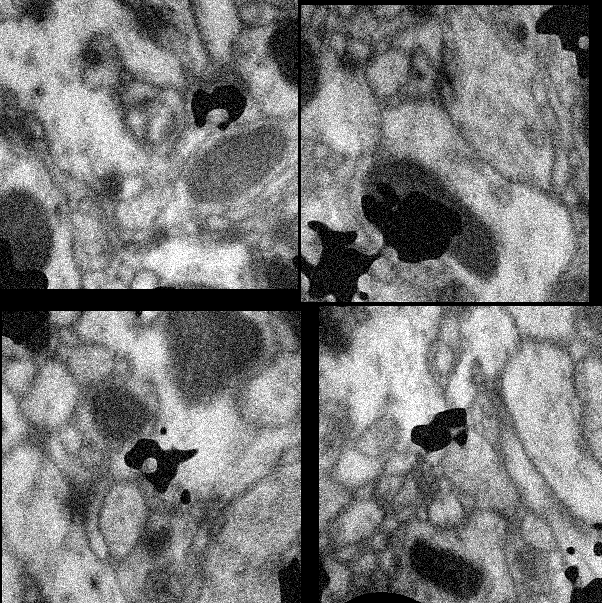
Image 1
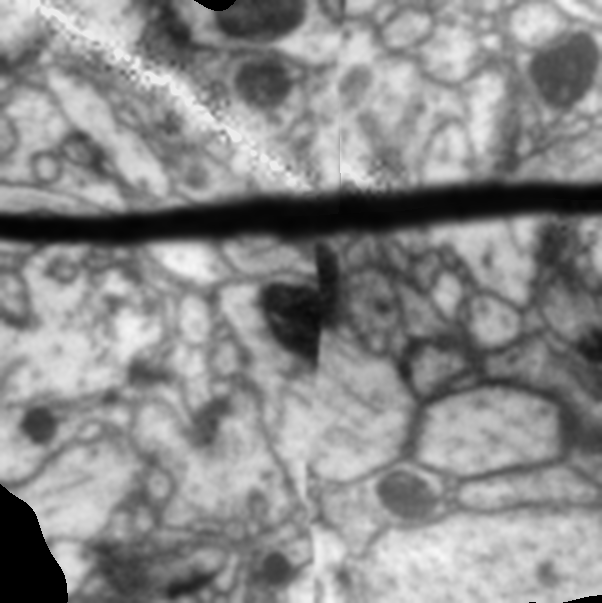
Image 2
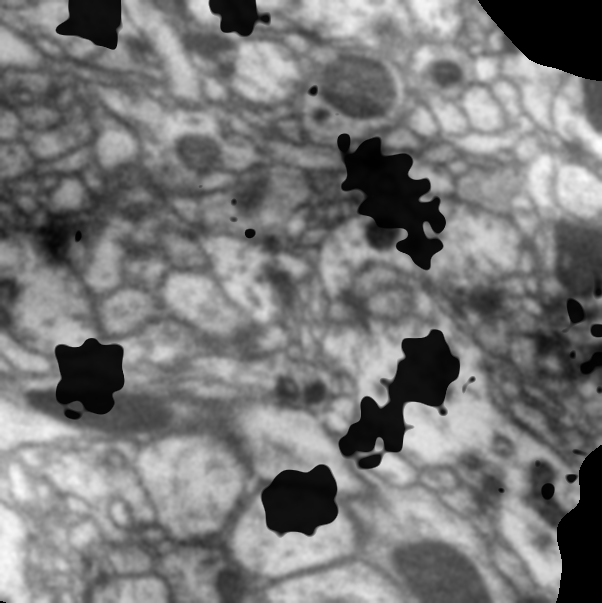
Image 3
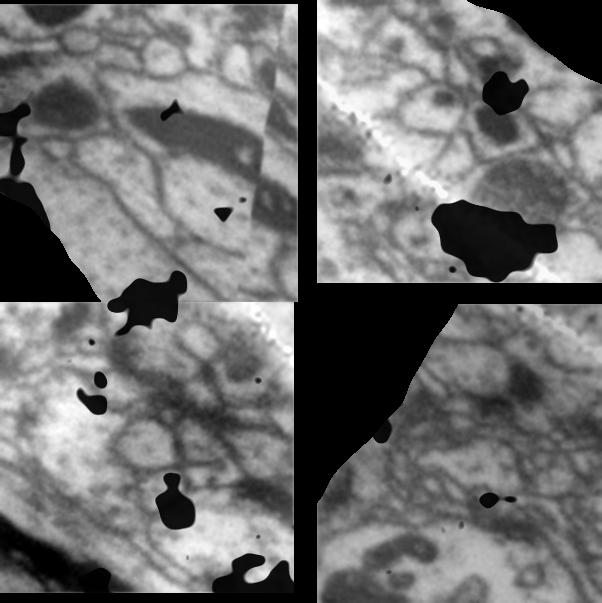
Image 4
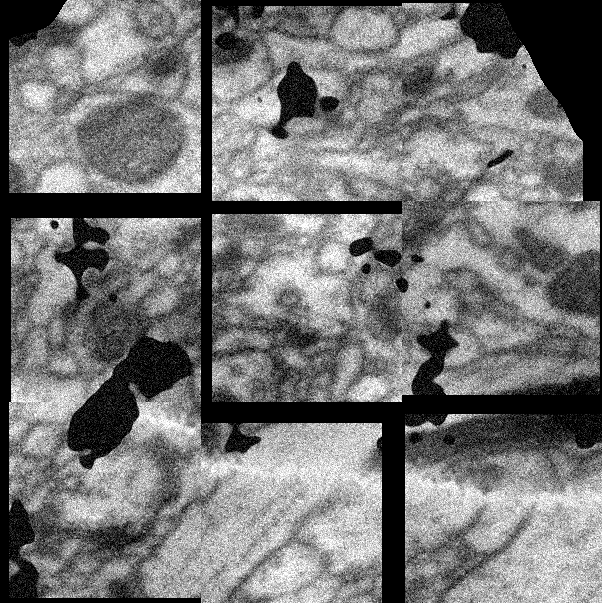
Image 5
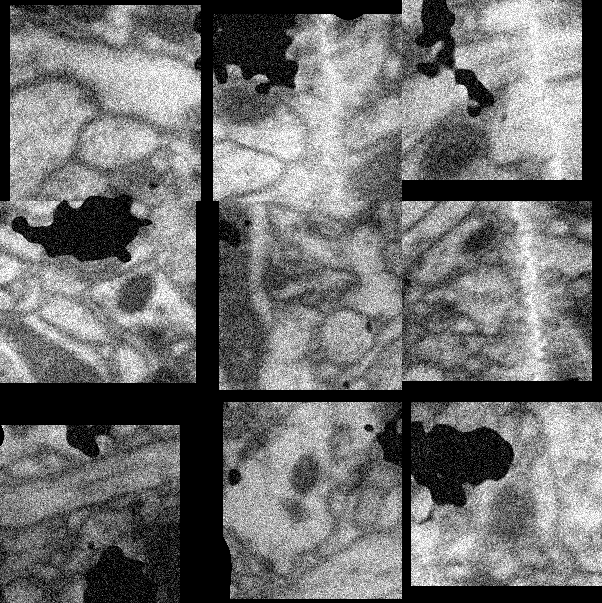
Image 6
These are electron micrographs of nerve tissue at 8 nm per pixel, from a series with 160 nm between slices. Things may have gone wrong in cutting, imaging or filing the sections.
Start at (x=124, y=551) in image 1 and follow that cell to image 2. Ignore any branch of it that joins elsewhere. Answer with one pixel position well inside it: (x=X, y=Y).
(x=533, y=22)

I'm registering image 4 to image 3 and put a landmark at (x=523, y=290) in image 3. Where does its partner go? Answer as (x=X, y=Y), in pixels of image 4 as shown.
(x=548, y=453)

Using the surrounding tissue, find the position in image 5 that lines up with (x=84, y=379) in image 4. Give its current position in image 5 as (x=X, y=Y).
(x=230, y=347)

